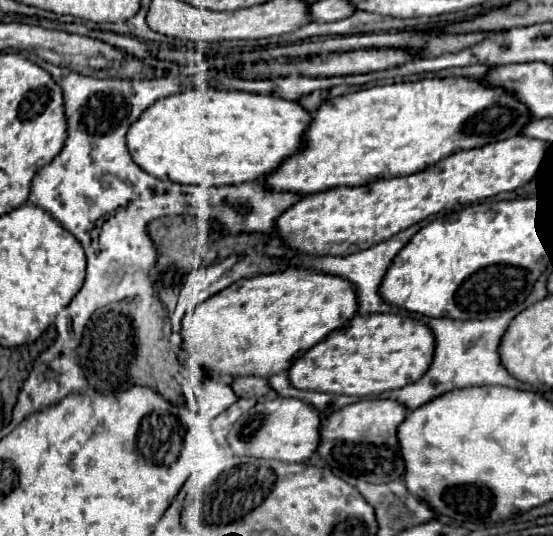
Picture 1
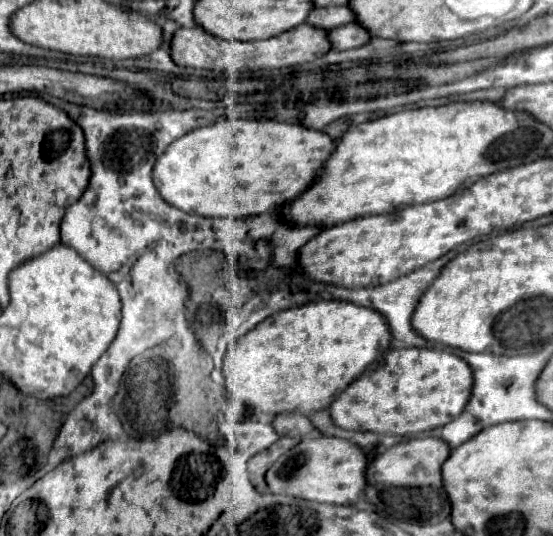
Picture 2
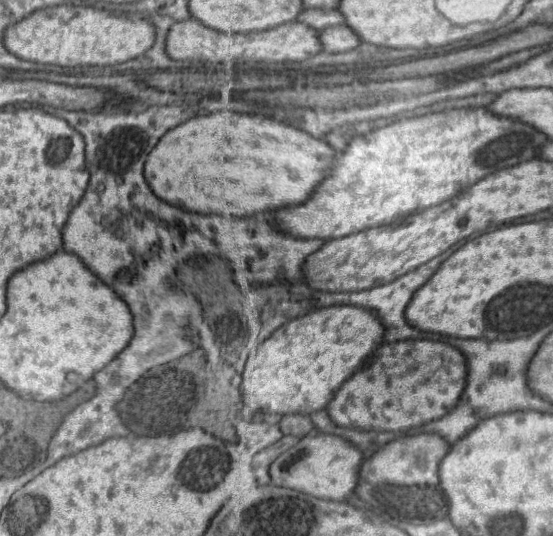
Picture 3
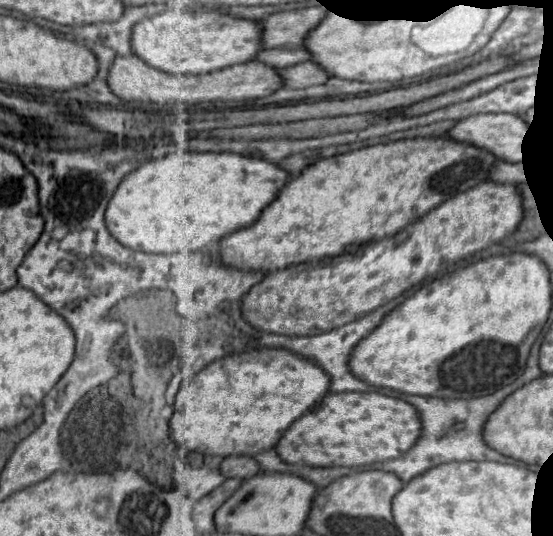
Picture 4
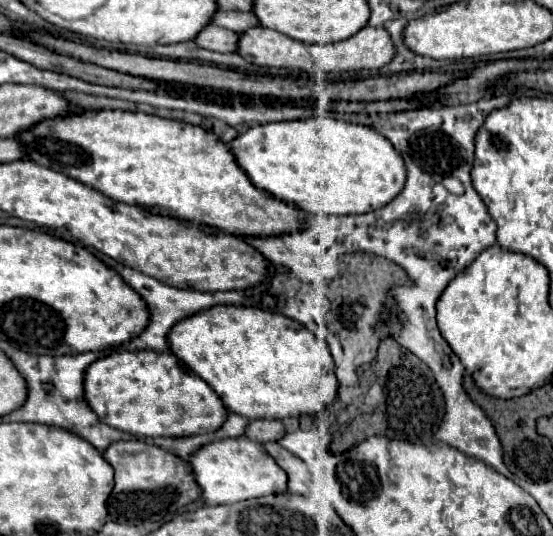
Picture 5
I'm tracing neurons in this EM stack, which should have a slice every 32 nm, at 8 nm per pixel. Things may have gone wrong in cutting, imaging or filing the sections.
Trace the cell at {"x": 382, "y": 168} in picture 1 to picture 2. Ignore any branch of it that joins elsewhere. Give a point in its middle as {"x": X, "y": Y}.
{"x": 416, "y": 156}

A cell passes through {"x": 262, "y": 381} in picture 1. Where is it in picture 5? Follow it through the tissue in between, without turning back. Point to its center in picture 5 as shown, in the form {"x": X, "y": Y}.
{"x": 267, "y": 431}

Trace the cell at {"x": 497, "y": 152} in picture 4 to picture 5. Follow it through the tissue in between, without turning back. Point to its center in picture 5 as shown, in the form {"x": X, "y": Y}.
{"x": 9, "y": 108}

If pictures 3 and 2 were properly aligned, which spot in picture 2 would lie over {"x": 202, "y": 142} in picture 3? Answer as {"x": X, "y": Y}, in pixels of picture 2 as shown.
{"x": 212, "y": 150}

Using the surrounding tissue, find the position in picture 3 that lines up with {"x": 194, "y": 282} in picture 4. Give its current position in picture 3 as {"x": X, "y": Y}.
{"x": 245, "y": 251}

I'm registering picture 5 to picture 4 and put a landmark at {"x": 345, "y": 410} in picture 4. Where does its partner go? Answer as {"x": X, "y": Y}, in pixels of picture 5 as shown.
{"x": 153, "y": 371}

